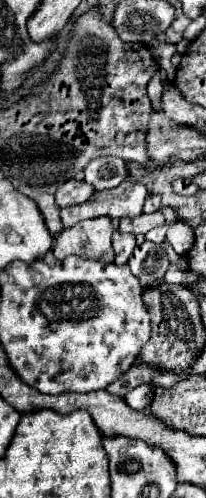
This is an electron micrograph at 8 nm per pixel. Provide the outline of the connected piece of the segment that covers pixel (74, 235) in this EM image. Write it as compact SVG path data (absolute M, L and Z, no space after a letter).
M109 217L81 221L55 237L53 255L55 259L65 259L67 255L81 255L81 257L93 257L99 261L113 263L115 259L111 247L113 231L115 227Z

